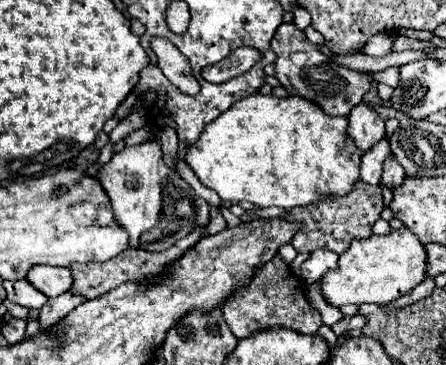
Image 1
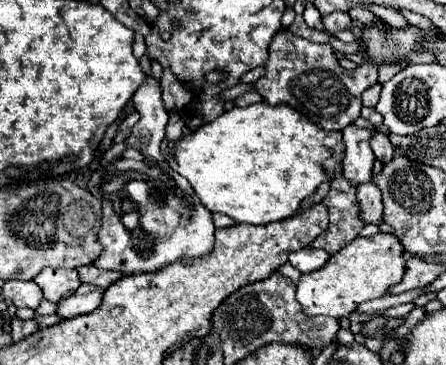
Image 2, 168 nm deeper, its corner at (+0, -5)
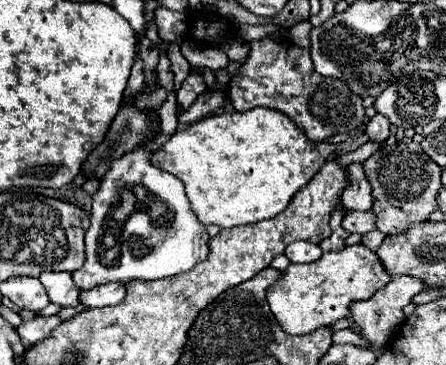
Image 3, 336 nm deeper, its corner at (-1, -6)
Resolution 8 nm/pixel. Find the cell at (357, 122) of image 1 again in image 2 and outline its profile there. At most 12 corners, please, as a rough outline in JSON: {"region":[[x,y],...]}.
{"region":[[350,124],[344,134],[344,176],[372,178],[374,128]]}

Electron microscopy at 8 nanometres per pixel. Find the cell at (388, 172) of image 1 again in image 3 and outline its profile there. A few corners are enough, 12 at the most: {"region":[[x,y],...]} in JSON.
{"region":[[375,113],[365,127],[369,139],[389,137],[389,119]]}

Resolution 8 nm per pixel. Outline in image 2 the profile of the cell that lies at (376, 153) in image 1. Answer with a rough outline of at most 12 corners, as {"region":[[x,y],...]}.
{"region":[[374,180],[356,196],[366,224],[382,224],[382,192]]}

